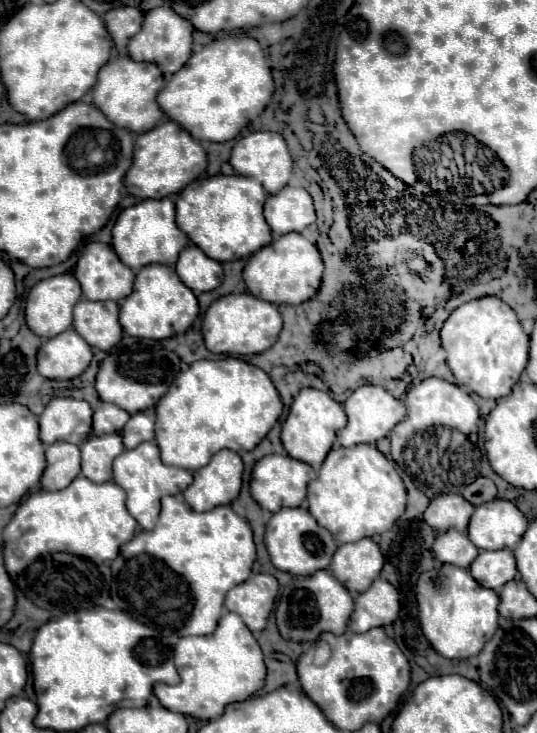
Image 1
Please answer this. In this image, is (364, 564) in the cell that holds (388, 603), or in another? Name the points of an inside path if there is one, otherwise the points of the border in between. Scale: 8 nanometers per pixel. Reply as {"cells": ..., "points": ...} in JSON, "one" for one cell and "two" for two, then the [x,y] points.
{"cells":"two","points":[[354,595],[367,591],[372,586],[372,583],[375,582],[377,578],[380,577]]}

